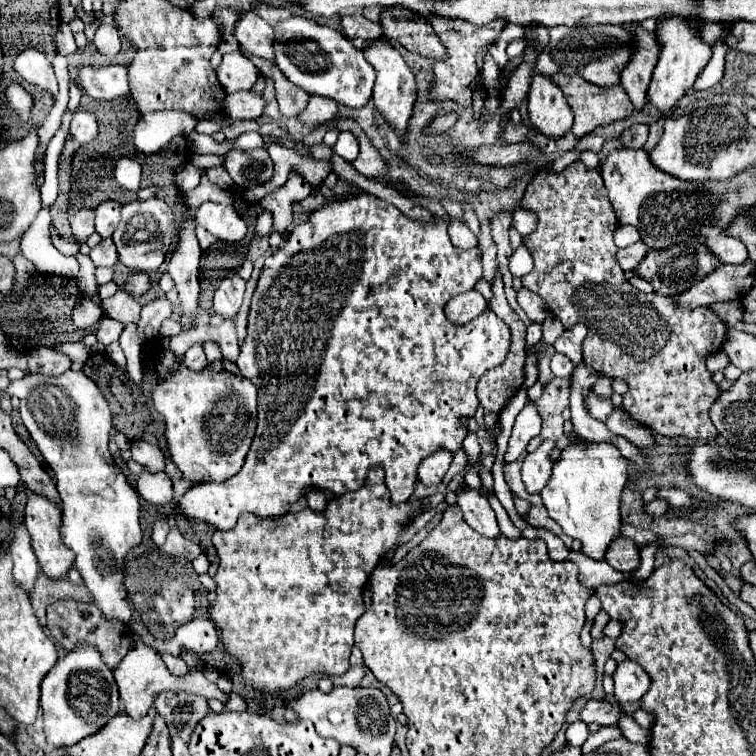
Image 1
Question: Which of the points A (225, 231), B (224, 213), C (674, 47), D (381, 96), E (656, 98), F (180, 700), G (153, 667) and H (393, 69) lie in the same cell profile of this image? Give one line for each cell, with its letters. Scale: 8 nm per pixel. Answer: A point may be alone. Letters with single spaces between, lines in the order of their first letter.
A B
C E
D H
F
G

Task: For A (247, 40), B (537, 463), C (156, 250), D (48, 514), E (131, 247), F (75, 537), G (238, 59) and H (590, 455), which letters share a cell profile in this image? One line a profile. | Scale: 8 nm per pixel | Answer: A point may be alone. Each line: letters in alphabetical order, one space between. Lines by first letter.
A
B
C E
D
F
G
H

